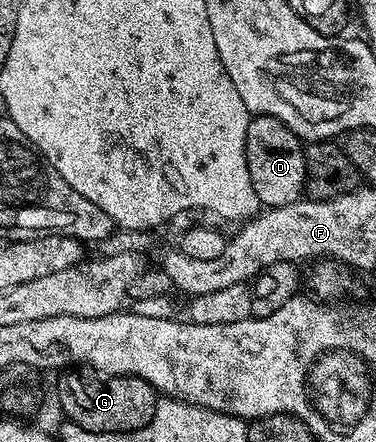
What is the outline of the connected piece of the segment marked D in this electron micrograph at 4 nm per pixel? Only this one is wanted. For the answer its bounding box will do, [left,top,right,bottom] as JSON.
[246,114,306,207]

